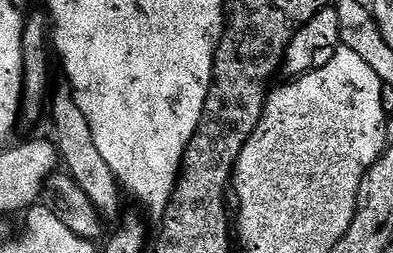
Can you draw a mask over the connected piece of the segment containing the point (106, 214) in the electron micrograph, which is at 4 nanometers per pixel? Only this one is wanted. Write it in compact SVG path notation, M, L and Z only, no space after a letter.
M66 85L61 87L62 89L55 95L53 103L52 100L50 103L57 152L63 166L64 163L66 165L67 174L78 182L79 188L90 197L90 201L94 202L95 207L100 210L101 216L105 220L111 221L116 214L118 214L117 216L121 214L120 195L122 196L122 188L120 182L117 181L110 165L107 165L103 160L102 153L98 152L98 147L94 145L89 122L86 121L85 114L79 109L71 88Z

